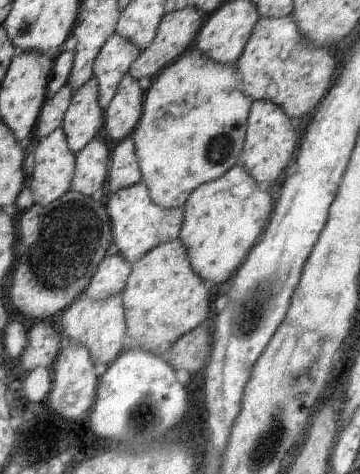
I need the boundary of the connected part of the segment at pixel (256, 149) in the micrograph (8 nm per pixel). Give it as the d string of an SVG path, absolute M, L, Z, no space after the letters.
M254 100L249 117L249 130L242 152L240 165L248 170L259 184L274 183L282 171L290 165L298 145L296 129L292 127L290 116L278 105L266 100Z

